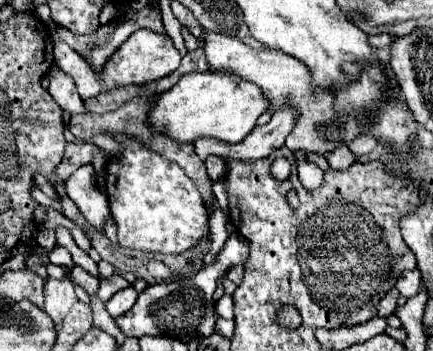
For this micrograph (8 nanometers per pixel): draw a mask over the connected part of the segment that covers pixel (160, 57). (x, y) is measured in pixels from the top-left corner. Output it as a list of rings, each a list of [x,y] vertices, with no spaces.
[[[148,28],[144,30],[136,30],[118,50],[116,54],[106,62],[102,72],[94,72],[87,62],[84,62],[72,48],[68,48],[68,44],[64,44],[62,40],[54,42],[54,58],[56,64],[68,74],[72,76],[78,94],[82,100],[90,100],[96,94],[108,92],[112,88],[120,88],[120,86],[128,86],[128,84],[146,84],[152,80],[158,80],[170,72],[174,72],[180,66],[180,52],[176,50],[174,42],[166,36],[166,34],[158,34],[152,32]]]

